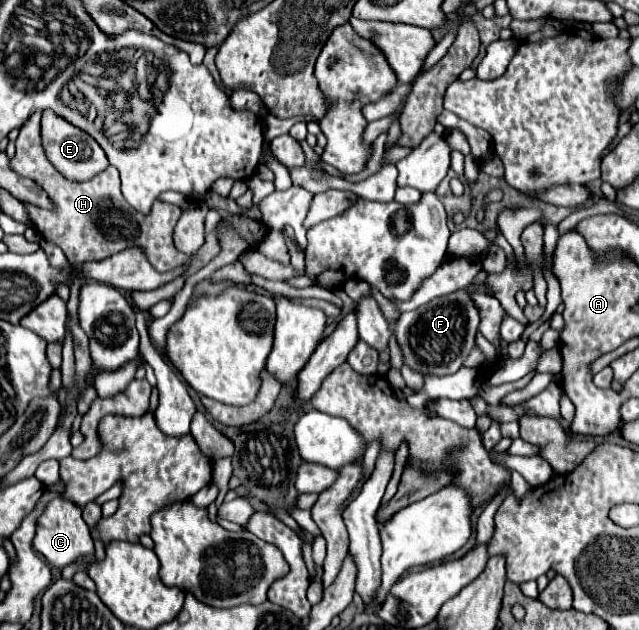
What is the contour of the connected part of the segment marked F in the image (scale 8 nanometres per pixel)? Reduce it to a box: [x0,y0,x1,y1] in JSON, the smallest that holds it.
[394,290,480,376]

